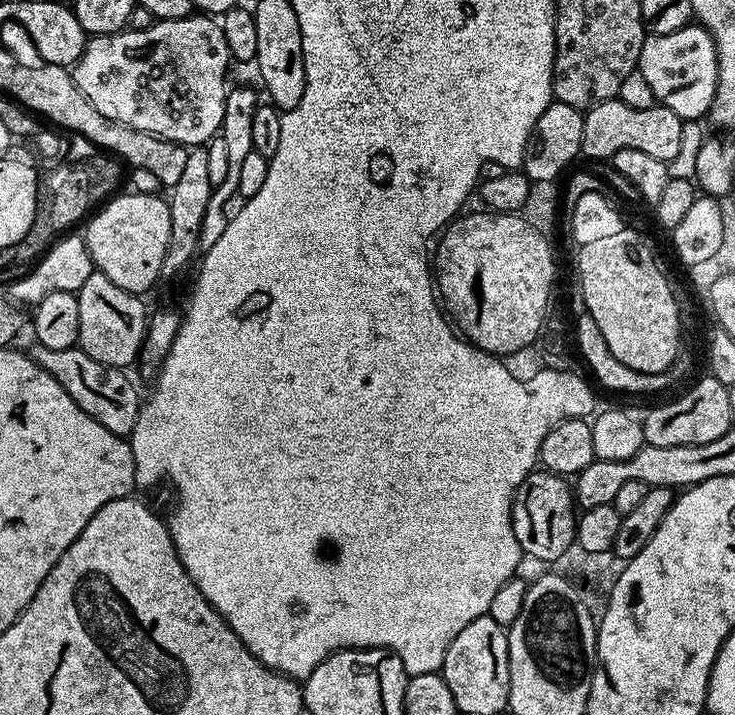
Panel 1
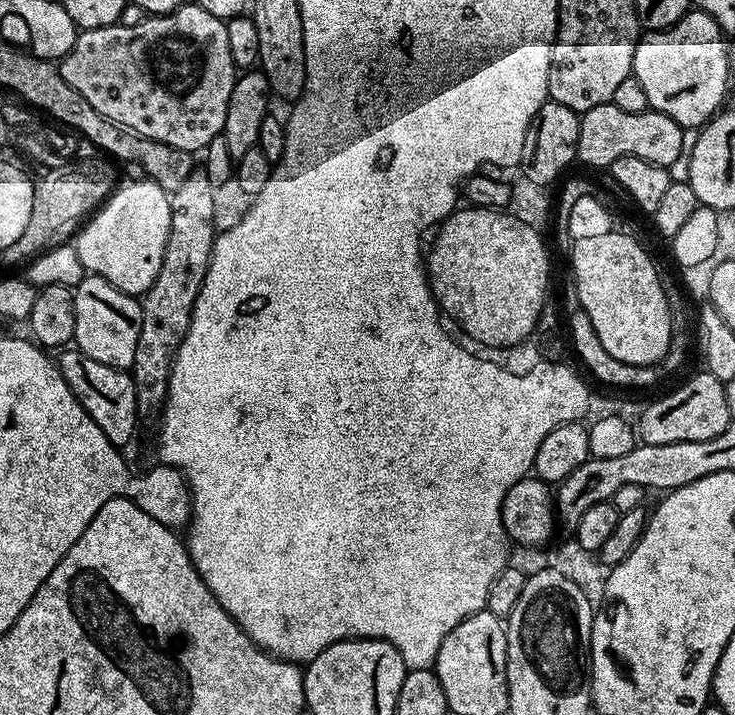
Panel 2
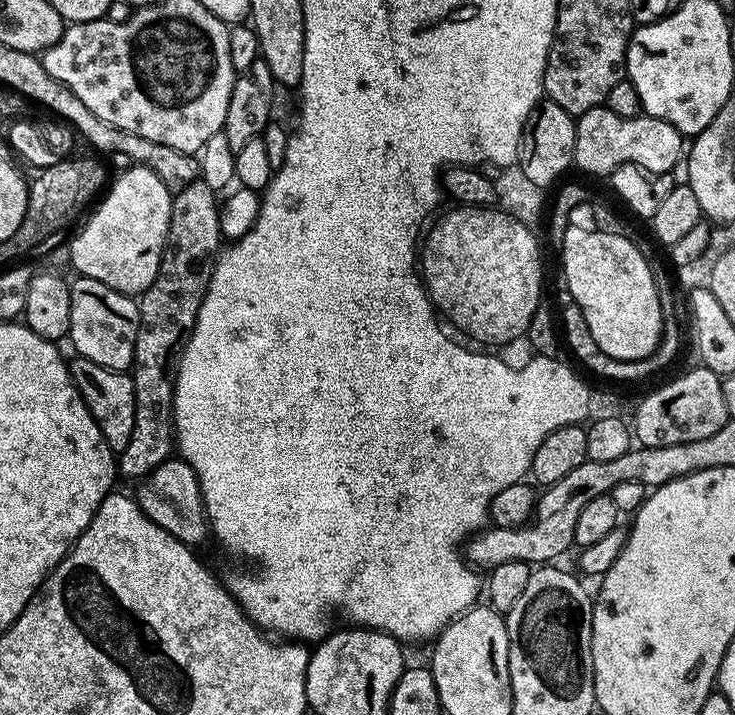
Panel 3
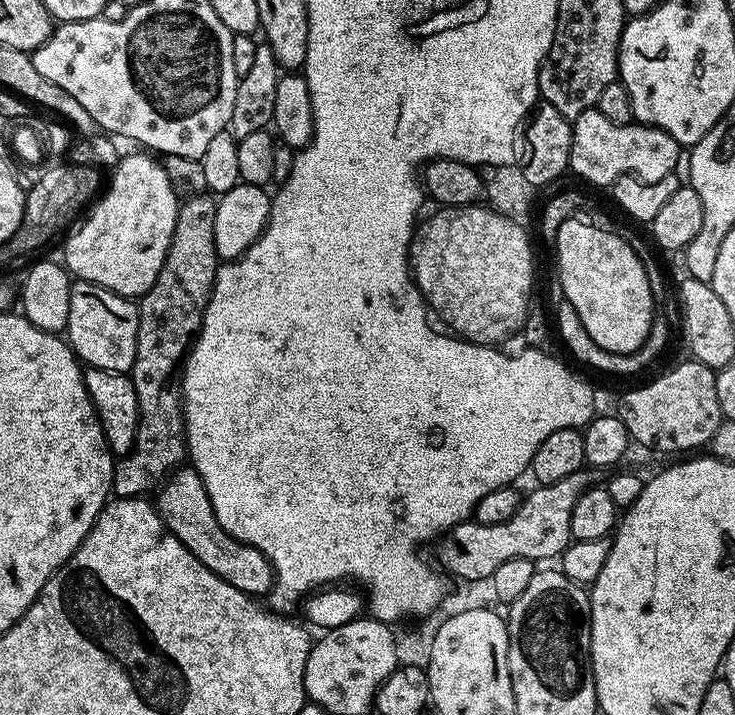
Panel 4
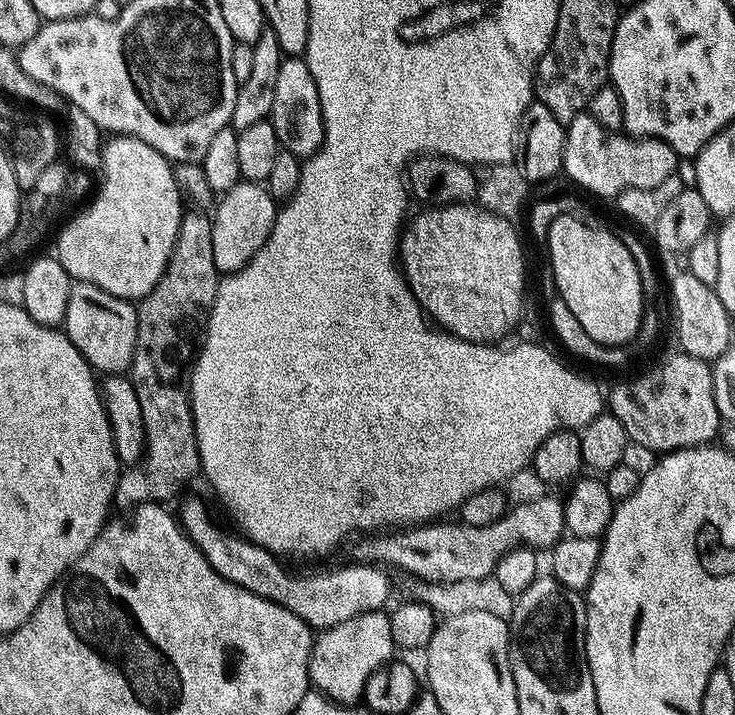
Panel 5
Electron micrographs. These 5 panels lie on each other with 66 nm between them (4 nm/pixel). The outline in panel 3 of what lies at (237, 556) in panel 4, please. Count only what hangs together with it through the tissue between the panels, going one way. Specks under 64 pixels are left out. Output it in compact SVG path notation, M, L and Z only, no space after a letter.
M176 456L164 460L135 488L134 498L143 513L188 547L196 548L210 536L210 525L197 474L184 460Z

